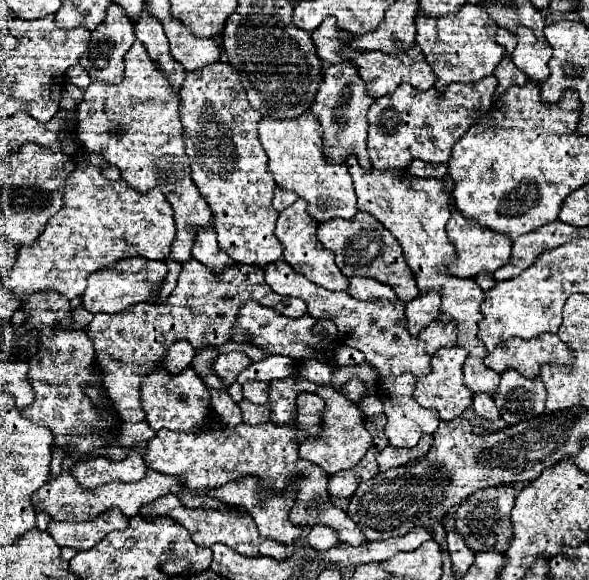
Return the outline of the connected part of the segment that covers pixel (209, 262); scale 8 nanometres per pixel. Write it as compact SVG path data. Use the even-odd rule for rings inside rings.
M210 226L210 228L196 228L196 238L194 238L194 246L192 246L192 256L194 256L198 262L214 268L214 272L218 272L218 274L224 272L224 270L228 268L228 264L234 262L226 252L222 252L222 250L218 248L216 232L214 232L212 226Z

